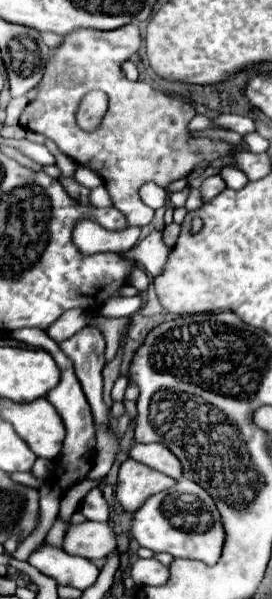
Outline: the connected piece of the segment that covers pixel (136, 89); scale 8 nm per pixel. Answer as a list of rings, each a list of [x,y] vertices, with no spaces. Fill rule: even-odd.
[[[134,23],[106,33],[84,29],[66,35],[48,61],[38,97],[28,103],[20,115],[20,125],[24,129],[46,135],[78,165],[94,169],[106,183],[112,207],[136,227],[148,225],[154,217],[154,211],[150,211],[138,195],[144,183],[152,181],[160,187],[168,187],[172,181],[188,177],[198,163],[208,163],[232,151],[230,143],[190,137],[188,123],[196,115],[192,105],[164,95],[162,91],[154,91],[148,83],[128,81],[124,77],[120,65],[140,49],[140,41],[140,31]],[[92,89],[104,91],[110,105],[102,125],[94,133],[86,133],[76,125],[74,115],[80,99]]]

